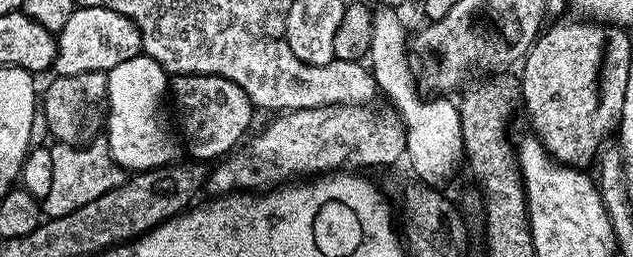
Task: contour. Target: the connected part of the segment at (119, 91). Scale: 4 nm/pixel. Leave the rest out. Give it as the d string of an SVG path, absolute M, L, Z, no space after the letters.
M142 52L123 64L115 64L107 72L109 83L105 89L109 102L109 134L107 141L111 156L126 172L154 170L178 161L177 142L173 138L161 138L161 126L157 123L157 113L161 101L167 98L170 75L159 63Z

